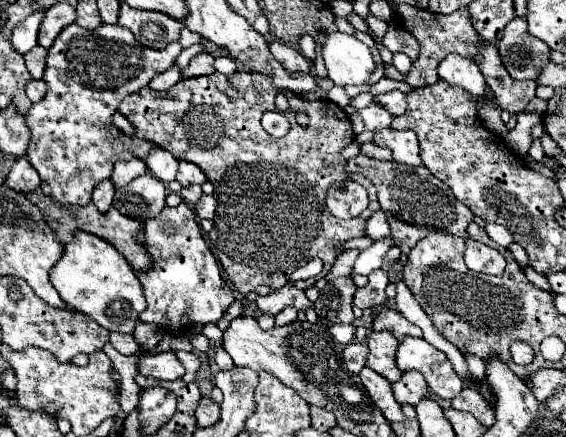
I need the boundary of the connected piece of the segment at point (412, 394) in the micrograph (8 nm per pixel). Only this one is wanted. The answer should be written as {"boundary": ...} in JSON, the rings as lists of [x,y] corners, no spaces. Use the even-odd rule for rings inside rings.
{"boundary":[[[409,370],[409,372],[403,372],[401,374],[401,380],[391,384],[393,388],[393,394],[395,394],[395,400],[403,406],[403,404],[411,404],[411,406],[417,406],[421,398],[429,396],[429,388],[427,388],[427,382],[423,378],[421,372],[417,370]]]}

